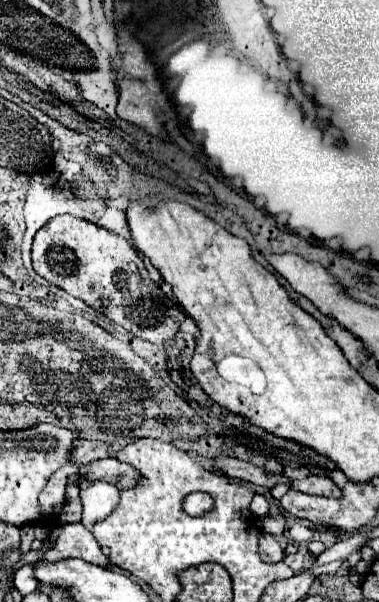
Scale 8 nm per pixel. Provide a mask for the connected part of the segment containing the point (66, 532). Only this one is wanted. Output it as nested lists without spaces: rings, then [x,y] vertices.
[[[64,524],[56,546],[44,554],[46,560],[62,560],[62,558],[84,558],[92,564],[106,566],[110,560],[102,554],[100,544],[94,540],[92,532],[88,532],[82,524]]]

